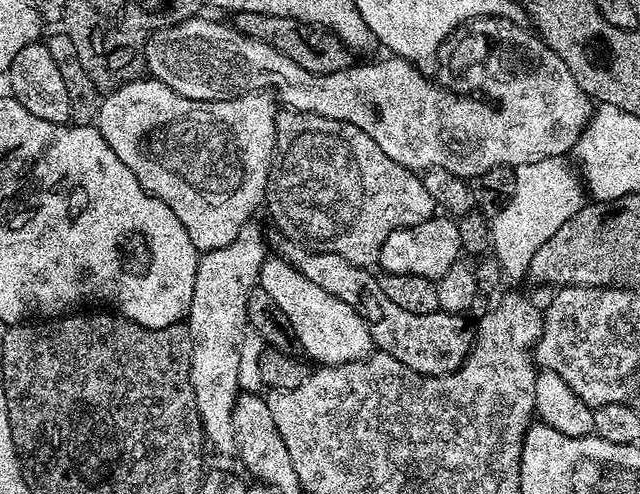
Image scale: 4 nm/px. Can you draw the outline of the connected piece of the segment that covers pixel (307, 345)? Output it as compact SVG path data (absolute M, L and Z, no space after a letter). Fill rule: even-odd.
M270 255L261 267L259 286L271 294L275 306L287 314L287 322L291 322L293 333L297 335L300 351L310 361L318 360L321 366L330 364L346 364L352 360L363 360L374 351L375 345L369 327L363 318L347 302L335 298L335 294L327 294L323 286L315 286L288 260L280 255Z

